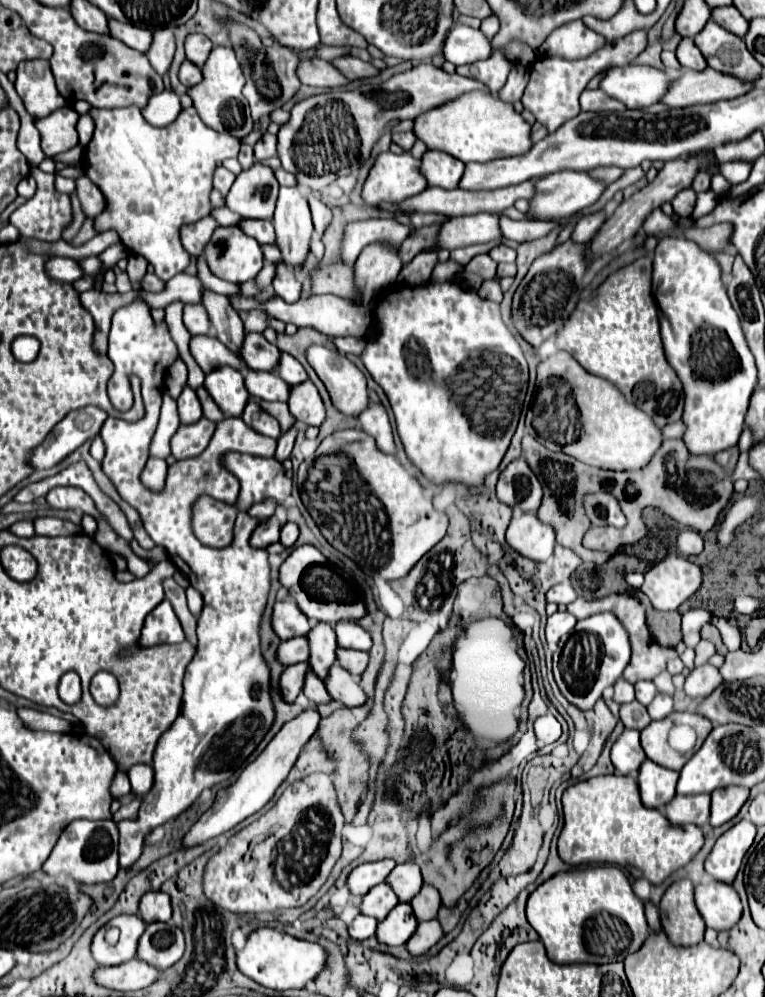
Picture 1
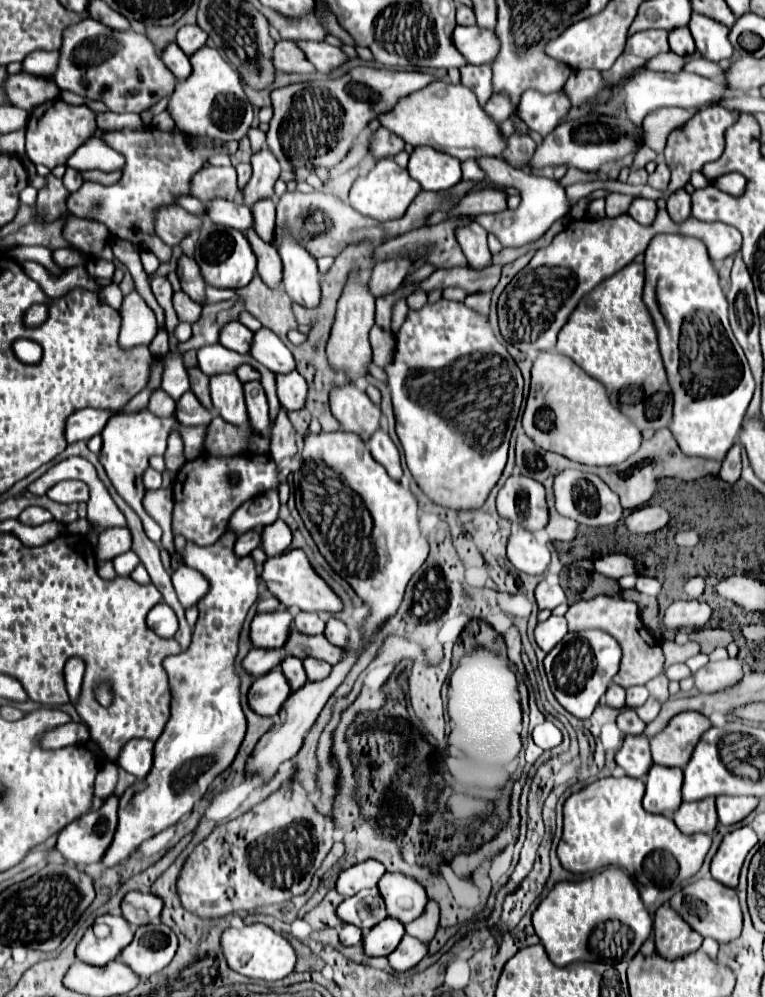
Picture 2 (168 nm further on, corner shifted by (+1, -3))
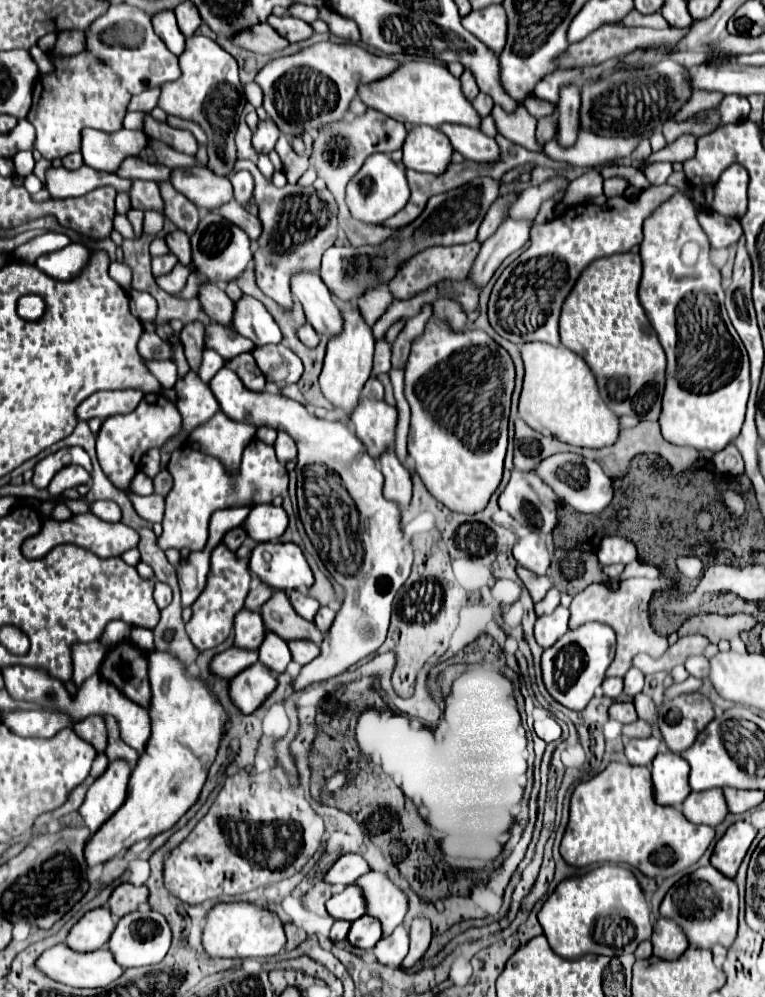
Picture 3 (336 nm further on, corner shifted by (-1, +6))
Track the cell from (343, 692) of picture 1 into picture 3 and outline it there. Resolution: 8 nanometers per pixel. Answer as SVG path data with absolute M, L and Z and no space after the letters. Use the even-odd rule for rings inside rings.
M294 640L288 646L290 646L290 652L292 652L294 662L298 662L300 666L312 662L320 654L320 648L316 644L310 644L308 640Z

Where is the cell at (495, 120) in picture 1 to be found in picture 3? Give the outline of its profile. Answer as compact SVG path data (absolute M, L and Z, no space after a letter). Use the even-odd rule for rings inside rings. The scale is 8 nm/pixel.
M404 62L394 76L386 80L378 80L378 84L366 84L362 86L362 92L358 92L360 100L402 124L426 124L432 128L440 128L442 124L462 124L470 128L480 128L480 114L474 112L472 102L464 96L462 84L456 76L450 74L450 70L442 64L430 64L430 62Z

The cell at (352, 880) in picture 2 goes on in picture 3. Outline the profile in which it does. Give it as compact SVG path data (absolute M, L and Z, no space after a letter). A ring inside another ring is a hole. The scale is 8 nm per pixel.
M344 854L326 872L324 880L330 882L332 886L340 886L342 888L342 886L354 884L366 872L370 872L370 864L362 856L358 856L358 854Z

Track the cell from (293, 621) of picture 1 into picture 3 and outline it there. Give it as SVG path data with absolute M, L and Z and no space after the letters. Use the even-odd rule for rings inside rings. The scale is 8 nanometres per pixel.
M248 608L238 612L234 620L234 644L238 648L258 650L266 632L268 630L260 612L248 612Z

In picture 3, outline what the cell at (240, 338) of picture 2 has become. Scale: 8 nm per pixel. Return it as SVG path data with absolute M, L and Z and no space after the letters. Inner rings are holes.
M204 284L200 290L200 302L204 312L212 318L212 322L232 328L234 302L226 296L226 292L216 284Z

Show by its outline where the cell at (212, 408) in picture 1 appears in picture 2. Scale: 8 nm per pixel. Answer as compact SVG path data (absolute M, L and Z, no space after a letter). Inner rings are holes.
M190 367L188 369L188 375L190 375L190 389L192 393L198 397L198 401L206 407L206 409L212 409L212 401L210 401L210 391L208 391L208 377L198 369L198 367Z

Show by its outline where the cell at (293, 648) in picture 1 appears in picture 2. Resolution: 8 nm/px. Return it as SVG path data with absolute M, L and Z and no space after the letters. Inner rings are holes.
M252 649L244 661L242 667L244 671L248 671L252 677L260 677L264 673L268 673L272 667L280 665L280 661L286 657L286 653L282 649Z

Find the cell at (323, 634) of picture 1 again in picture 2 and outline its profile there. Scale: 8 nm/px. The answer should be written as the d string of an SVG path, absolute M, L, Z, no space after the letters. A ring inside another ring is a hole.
M298 611L294 615L294 629L300 631L300 633L306 633L306 635L316 635L316 633L324 633L324 619L318 615L318 613L304 613L304 611Z

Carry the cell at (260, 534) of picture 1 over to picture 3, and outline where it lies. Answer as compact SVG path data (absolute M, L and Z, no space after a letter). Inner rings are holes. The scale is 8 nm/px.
M238 526L238 528L234 528L234 530L230 530L226 536L224 536L224 544L232 550L232 552L236 552L240 546L242 546L242 542L246 540L246 530L242 528L242 526Z

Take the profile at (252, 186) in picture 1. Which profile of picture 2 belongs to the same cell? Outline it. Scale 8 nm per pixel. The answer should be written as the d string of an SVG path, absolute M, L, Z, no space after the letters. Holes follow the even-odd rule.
M260 149L252 155L252 171L252 179L242 193L242 201L248 207L262 197L274 195L274 183L280 177L280 163L272 157L270 149Z

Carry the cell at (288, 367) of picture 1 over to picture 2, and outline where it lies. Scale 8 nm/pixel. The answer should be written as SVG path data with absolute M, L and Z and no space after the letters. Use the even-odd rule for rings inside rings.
M260 327L258 331L254 331L250 355L272 373L288 373L296 367L288 347L268 327Z

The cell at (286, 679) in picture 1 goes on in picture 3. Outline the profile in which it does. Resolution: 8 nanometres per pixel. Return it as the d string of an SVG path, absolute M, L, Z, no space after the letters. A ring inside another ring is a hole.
M262 662L246 668L238 678L230 680L230 696L236 706L250 714L262 706L262 702L276 690L278 680L276 674L270 672Z

